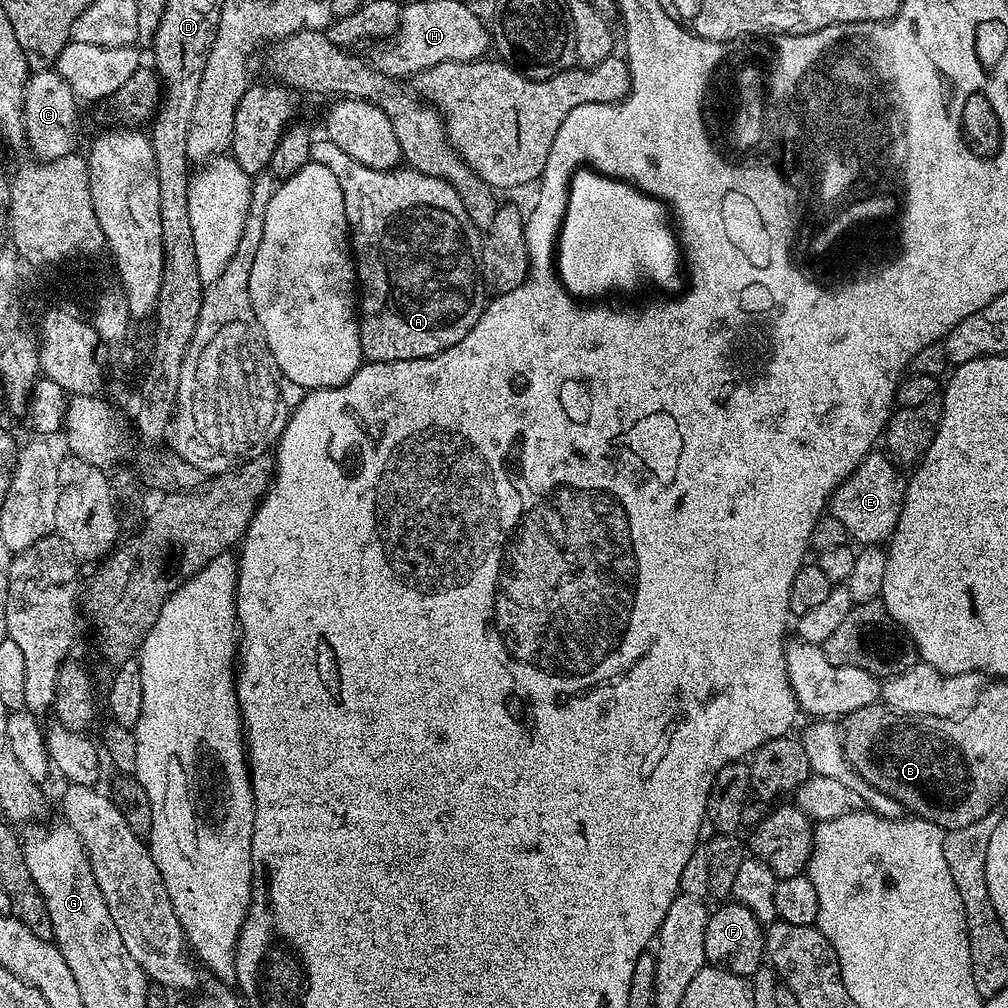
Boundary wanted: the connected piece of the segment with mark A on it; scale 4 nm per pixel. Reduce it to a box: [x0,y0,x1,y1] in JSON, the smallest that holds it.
[311,138,486,364]

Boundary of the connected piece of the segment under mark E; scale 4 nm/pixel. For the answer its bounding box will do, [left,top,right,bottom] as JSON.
[830,451,905,546]

